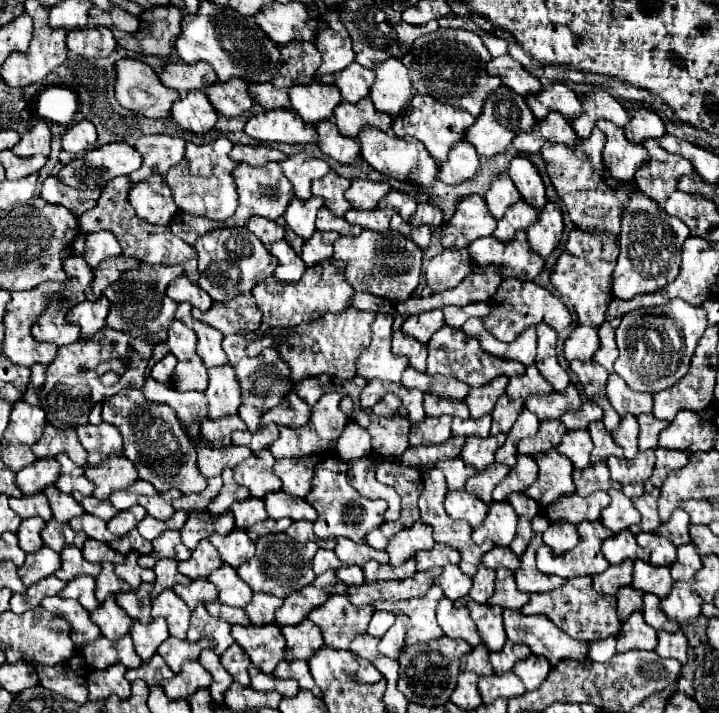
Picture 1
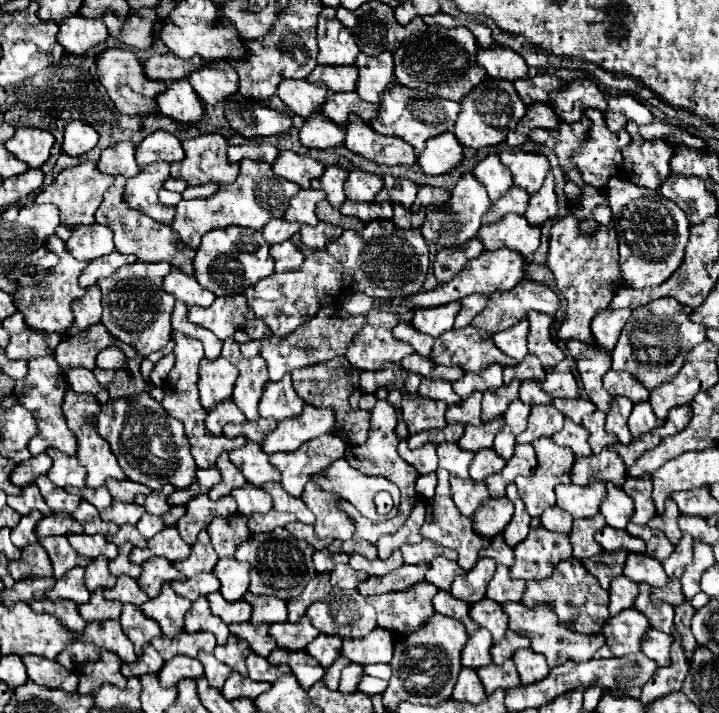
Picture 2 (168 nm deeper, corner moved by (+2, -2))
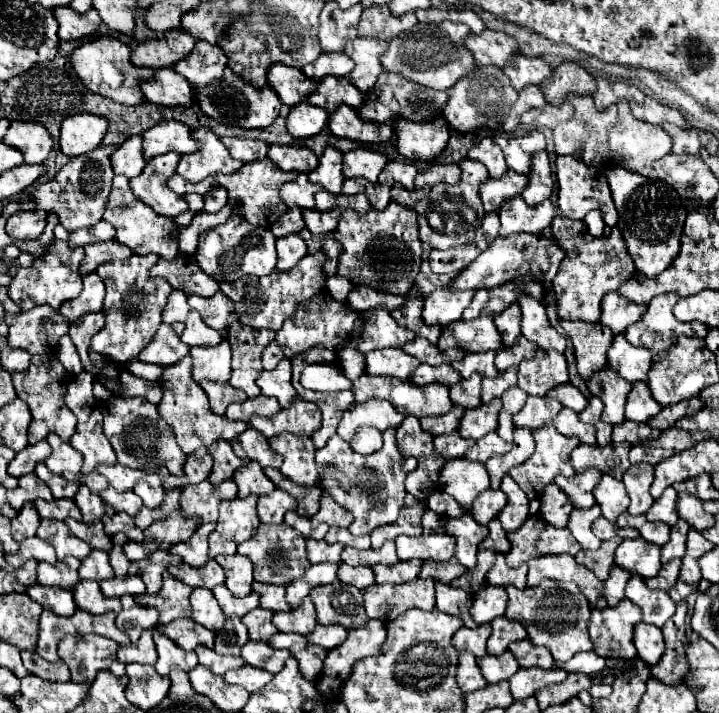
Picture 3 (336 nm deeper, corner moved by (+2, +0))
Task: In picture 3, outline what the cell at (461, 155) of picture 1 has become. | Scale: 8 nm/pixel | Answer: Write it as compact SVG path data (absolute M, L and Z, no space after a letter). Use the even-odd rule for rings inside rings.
M442 117L428 123L396 121L394 135L400 155L410 161L434 163L448 145L450 125Z

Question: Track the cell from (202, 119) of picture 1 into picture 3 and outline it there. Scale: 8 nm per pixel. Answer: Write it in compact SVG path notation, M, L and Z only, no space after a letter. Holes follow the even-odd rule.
M158 69L152 81L140 83L140 89L144 97L156 105L186 109L194 103L194 89L174 69Z

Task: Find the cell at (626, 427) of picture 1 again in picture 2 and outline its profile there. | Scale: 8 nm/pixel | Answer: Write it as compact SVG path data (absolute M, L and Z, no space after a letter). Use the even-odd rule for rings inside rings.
M616 395L616 397L612 399L612 407L610 407L608 417L606 417L606 429L608 429L610 433L614 433L620 443L630 443L630 439L632 439L632 435L630 435L630 431L628 431L628 425L626 425L628 415L630 415L630 411L632 411L632 405L634 405L634 403L632 403L628 397Z

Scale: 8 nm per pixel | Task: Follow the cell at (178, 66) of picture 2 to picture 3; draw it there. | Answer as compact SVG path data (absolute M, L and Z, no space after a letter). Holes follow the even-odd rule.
M170 31L160 39L150 39L140 43L132 51L132 63L136 67L150 67L154 71L164 67L174 67L176 61L182 61L192 53L196 39L186 31ZM148 63L148 65L142 65Z

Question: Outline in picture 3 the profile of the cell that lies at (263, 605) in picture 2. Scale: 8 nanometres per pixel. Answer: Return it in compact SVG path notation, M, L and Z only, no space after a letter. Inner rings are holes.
M254 583L252 591L260 595L260 607L262 609L272 609L274 613L286 613L290 609L286 599L284 599L284 587Z

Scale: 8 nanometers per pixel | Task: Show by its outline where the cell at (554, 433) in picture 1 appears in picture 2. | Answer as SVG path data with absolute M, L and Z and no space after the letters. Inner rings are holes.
M536 405L528 417L528 427L516 439L518 443L532 443L538 437L552 437L562 423L564 415L554 405Z

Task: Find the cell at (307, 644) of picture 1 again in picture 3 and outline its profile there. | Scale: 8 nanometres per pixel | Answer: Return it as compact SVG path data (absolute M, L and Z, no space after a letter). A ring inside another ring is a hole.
M304 597L302 605L294 611L288 613L276 613L274 615L274 625L282 633L298 633L298 635L308 635L316 627L316 609L310 601L310 597Z

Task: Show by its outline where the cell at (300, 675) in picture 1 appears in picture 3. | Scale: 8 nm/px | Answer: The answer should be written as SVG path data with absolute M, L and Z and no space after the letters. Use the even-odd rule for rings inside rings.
M276 633L272 641L268 641L274 649L288 649L292 657L298 661L300 673L308 681L316 681L324 667L326 649L320 649L318 645L310 645L304 637L296 633Z

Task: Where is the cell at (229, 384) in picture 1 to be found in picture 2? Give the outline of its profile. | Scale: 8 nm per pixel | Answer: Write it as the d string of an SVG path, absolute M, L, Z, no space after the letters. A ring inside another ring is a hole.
M218 357L214 361L202 359L200 361L200 379L198 379L198 391L200 401L206 409L220 401L232 399L232 387L236 381L236 367L232 367L224 357Z

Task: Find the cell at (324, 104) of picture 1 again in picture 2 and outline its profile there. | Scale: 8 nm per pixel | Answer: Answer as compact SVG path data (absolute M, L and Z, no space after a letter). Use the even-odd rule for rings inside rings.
M286 79L278 85L276 95L284 101L284 105L290 111L294 111L296 115L306 119L306 115L320 111L322 103L328 95L328 87L324 87L322 83L318 83L318 85L308 83L306 79L302 79L302 81Z

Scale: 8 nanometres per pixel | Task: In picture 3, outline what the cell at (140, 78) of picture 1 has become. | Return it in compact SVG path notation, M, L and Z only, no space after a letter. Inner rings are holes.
M98 37L98 39L86 41L82 47L78 47L72 53L72 67L90 91L104 95L122 105L140 105L140 101L144 101L140 83L152 81L152 77L154 77L152 69L146 69L146 67L136 69L130 63L130 47L114 37Z

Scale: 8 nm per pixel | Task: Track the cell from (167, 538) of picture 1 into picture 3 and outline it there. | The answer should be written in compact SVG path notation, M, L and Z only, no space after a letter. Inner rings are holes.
M176 509L166 519L156 521L150 529L146 529L142 543L128 541L124 547L124 553L130 561L140 561L158 549L170 549L172 545L176 545L180 541L188 541L188 537L192 537L192 533L196 531L196 527L198 527L196 519L188 521Z

